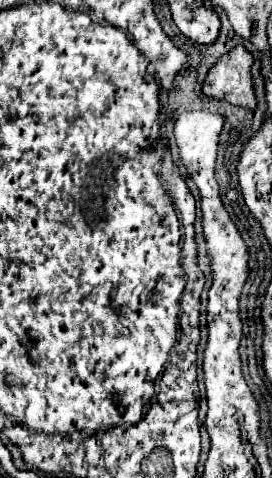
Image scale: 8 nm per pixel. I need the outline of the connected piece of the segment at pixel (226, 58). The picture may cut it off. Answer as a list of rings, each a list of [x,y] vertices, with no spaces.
[[[235,46],[209,68],[201,86],[203,94],[237,106],[255,108],[253,82],[249,74],[251,64],[253,56],[245,50],[245,46]]]

